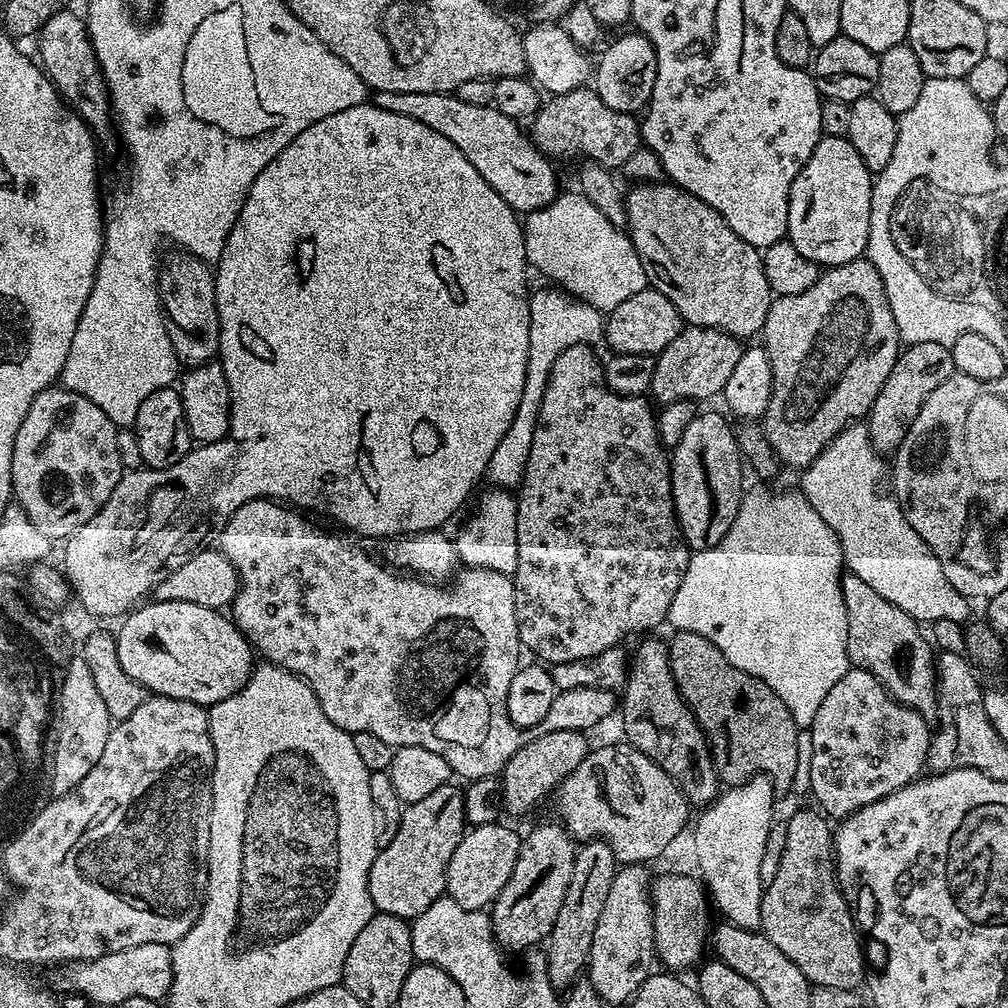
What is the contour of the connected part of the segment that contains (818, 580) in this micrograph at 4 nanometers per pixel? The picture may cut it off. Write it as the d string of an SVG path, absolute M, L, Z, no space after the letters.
M772 486L760 487L764 488L749 487L745 491L742 502L738 506L738 514L734 514L734 522L730 522L730 530L726 530L722 542L689 555L682 586L678 586L678 594L674 594L674 602L670 602L667 623L673 624L676 632L702 634L702 638L714 642L714 646L718 646L718 650L726 654L728 661L738 666L738 670L746 670L746 674L754 674L754 678L762 678L762 682L766 682L766 686L770 686L770 690L774 690L774 694L778 694L778 698L786 702L786 710L790 710L797 728L808 730L814 722L814 714L818 714L818 706L822 706L822 698L830 694L834 682L838 682L838 678L842 678L842 674L846 674L850 667L846 650L846 606L840 585L842 573L846 568L844 551L834 530L830 530L830 526L822 522L822 514L818 514L818 510L810 506L803 491L775 492L774 489L768 488Z

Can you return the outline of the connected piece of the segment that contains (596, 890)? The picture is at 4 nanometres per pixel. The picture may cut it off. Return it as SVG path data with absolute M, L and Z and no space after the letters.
M590 840L581 843L576 849L574 858L574 874L570 874L570 886L566 886L566 898L562 898L562 910L558 910L558 918L554 918L554 926L546 937L546 955L548 957L548 977L557 990L567 990L576 983L585 971L590 946L594 942L594 930L598 926L598 918L602 915L602 906L606 906L606 894L610 894L610 882L614 882L618 871L616 855L604 840Z

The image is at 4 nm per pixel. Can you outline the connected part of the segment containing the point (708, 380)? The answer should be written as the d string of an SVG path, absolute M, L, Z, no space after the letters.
M681 327L678 338L656 356L651 399L663 406L679 400L701 402L711 396L719 397L744 350L745 345L737 337L717 328Z

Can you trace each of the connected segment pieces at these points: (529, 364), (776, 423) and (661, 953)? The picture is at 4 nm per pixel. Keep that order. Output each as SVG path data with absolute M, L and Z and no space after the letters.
M544 286L541 292L531 293L530 306L530 350L526 358L526 373L536 372L536 356L555 356L562 350L570 350L575 344L596 346L604 335L605 317L601 309L590 306L585 300L569 296L563 290L552 286Z
M867 258L825 267L814 286L802 290L802 294L776 296L770 314L766 314L762 339L772 371L770 402L762 417L762 427L776 459L781 465L788 467L789 464L797 470L812 464L844 428L867 417L874 398L878 398L878 390L890 378L902 351L898 326L886 298L886 286L882 286L882 277Z
M660 874L655 877L650 889L652 893L652 925L656 935L656 955L659 963L664 963L668 970L688 968L691 964L701 963L700 955L704 952L704 944L710 940L710 924L708 928L708 906L710 900L706 895L706 888L695 875L667 875Z

